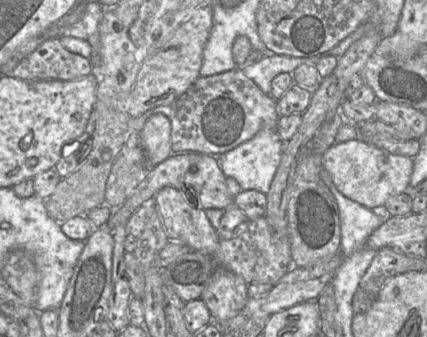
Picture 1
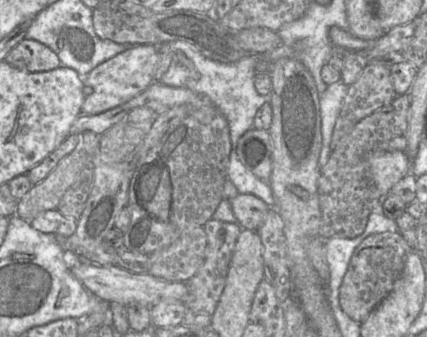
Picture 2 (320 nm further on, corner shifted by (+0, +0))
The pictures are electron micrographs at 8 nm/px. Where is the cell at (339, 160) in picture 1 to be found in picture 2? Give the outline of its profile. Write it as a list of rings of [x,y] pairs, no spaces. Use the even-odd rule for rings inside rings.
[[[370,151],[365,155],[365,160],[381,199],[398,181],[411,173],[411,161],[404,151]]]

